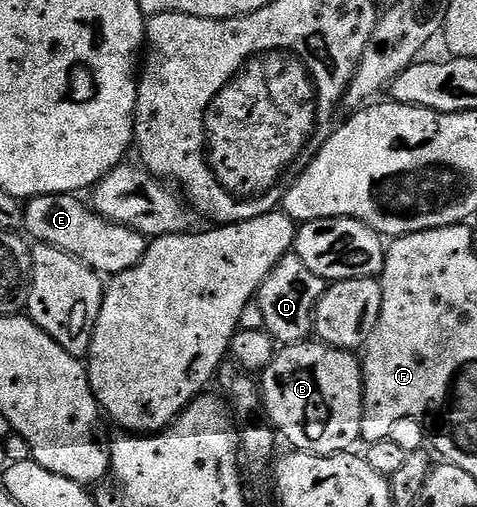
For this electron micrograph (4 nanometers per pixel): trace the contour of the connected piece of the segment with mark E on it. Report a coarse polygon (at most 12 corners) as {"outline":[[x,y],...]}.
{"outline":[[77,194],[38,195],[25,234],[103,277],[137,265],[147,236]]}

